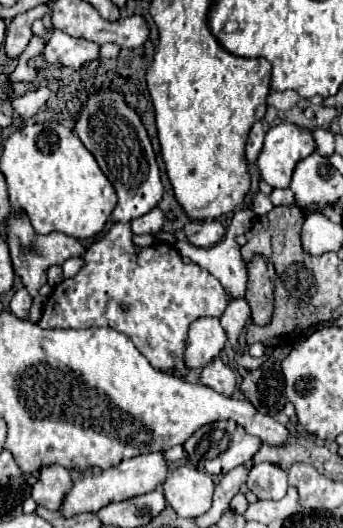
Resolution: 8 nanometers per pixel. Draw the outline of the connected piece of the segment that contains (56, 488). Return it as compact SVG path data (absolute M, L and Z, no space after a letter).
M42 466L36 474L36 484L32 486L32 498L36 504L56 512L62 506L62 496L66 496L66 488L70 488L70 484L72 480L64 466Z

